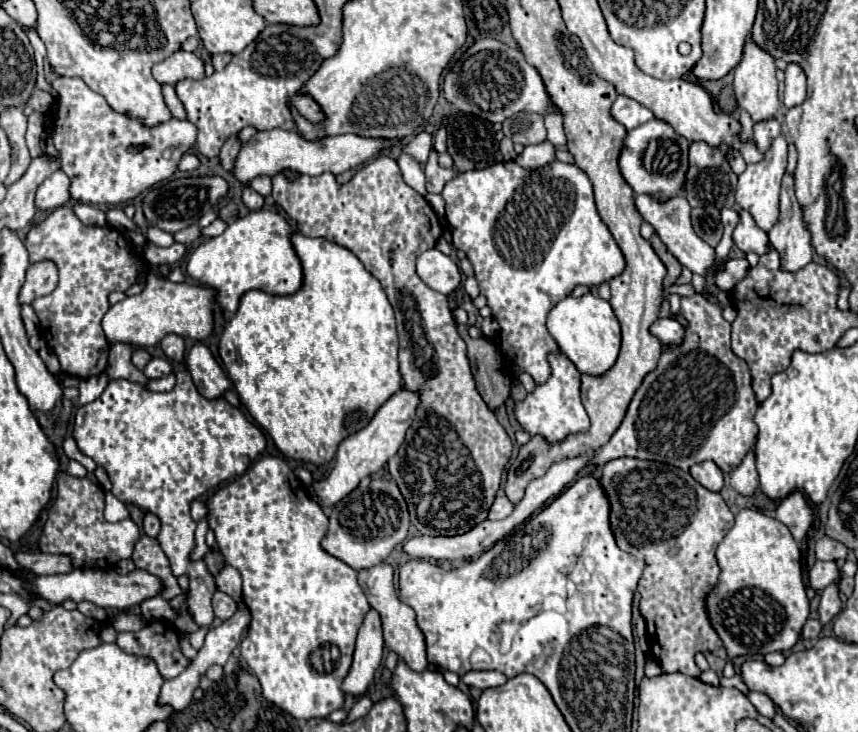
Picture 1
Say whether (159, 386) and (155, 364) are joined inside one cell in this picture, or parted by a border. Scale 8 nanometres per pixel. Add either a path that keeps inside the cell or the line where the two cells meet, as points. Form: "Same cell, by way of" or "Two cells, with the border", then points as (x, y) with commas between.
Two cells, with the border (149, 379), (163, 378), (164, 376), (169, 376), (171, 373), (175, 372)

